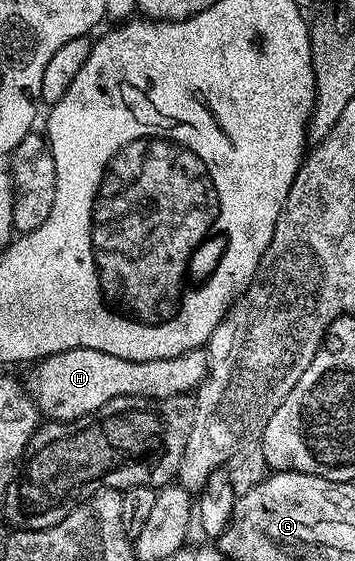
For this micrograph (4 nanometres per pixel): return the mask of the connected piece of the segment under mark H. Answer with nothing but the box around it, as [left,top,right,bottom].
[23,347,209,421]

